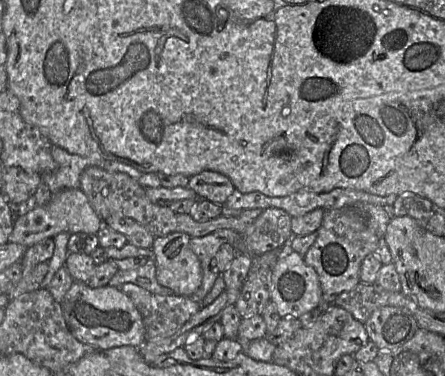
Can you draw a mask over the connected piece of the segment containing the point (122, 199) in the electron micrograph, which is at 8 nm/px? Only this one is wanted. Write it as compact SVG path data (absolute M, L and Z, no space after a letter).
M96 166L84 169L80 176L80 189L87 196L98 217L103 221L114 214L122 214L132 218L154 237L163 237L173 232L183 232L190 237L203 237L218 229L232 229L244 234L245 229L251 223L244 223L238 217L225 217L223 215L206 222L195 221L190 214L176 213L169 206L160 206L152 203L145 193L145 188L137 180L126 173L109 172Z

